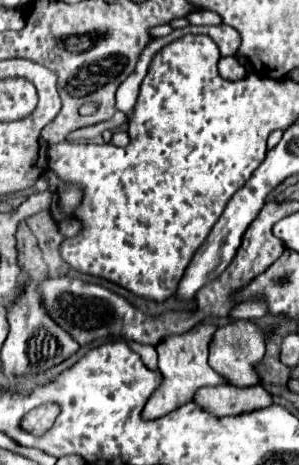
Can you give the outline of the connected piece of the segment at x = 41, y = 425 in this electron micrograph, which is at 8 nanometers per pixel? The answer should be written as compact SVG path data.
M53 404L35 408L33 412L29 412L29 416L25 416L23 428L27 428L33 434L43 434L53 424L53 420L57 418L57 412L59 412L59 408Z

